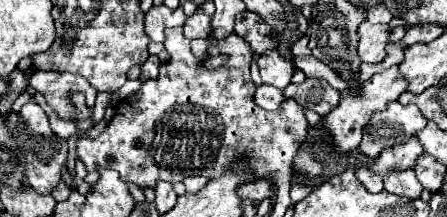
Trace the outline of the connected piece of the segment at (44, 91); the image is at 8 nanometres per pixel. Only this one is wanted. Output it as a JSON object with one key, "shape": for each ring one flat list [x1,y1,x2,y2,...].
{"shape":[[35,71,29,79,29,85,41,93,47,101,47,105,61,117,61,119,75,119,77,107,71,103,71,93,79,91,85,95,87,107,93,109,97,91,79,75,73,73,45,73]]}

